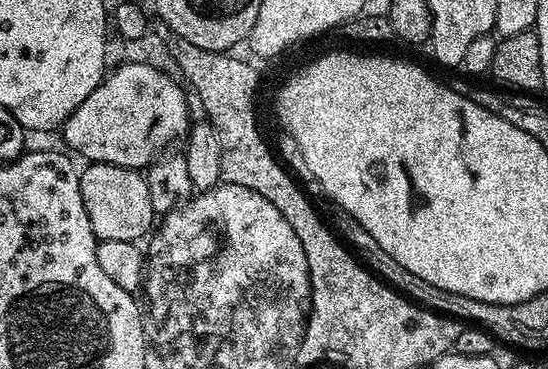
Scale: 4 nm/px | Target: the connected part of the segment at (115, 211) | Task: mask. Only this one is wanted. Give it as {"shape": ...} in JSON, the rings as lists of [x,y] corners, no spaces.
{"shape":[[[95,162],[84,168],[86,170],[82,169],[79,174],[83,208],[87,208],[87,220],[91,220],[95,236],[102,242],[127,240],[140,243],[155,226],[146,175],[139,170],[128,170],[106,162]]]}

